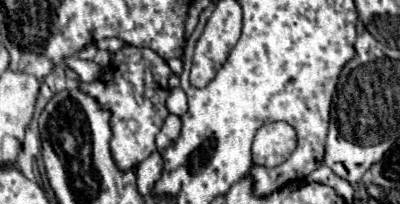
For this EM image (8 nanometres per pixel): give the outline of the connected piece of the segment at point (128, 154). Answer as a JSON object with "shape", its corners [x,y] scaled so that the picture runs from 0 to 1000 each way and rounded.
{"shape":[[[310,225],[285,265],[285,294],[300,294],[290,333],[270,333],[245,392],[200,412],[200,431],[280,549],[275,618],[285,667],[275,696],[275,735],[295,824],[325,833],[340,824],[360,775],[370,775],[390,735],[385,676],[400,647],[415,569],[425,559],[415,539],[415,480],[425,461],[425,333],[410,284],[380,255],[375,235]]]}

